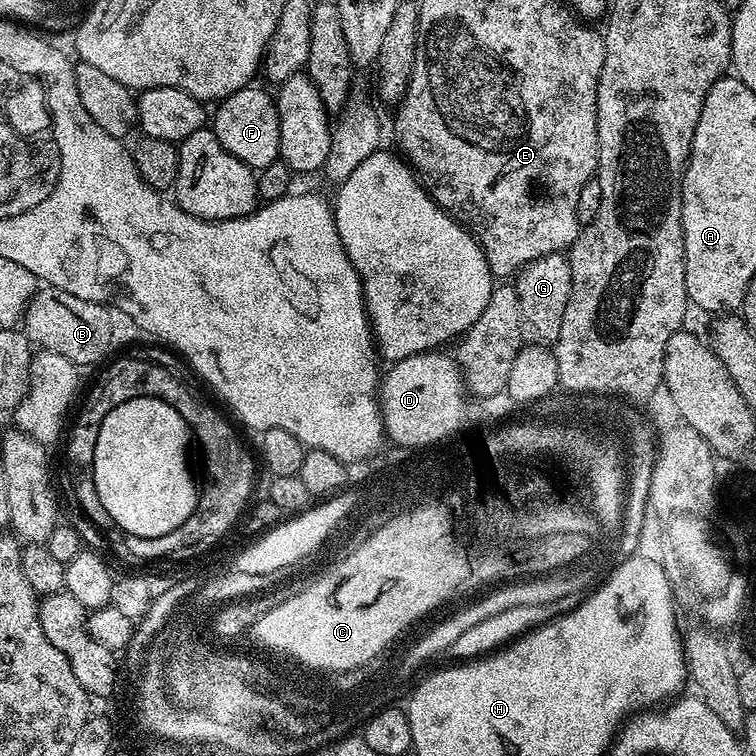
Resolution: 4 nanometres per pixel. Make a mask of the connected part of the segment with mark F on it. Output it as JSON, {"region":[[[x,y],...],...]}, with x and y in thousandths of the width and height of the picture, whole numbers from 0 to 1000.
{"region":[[[329,114],[304,124],[284,139],[286,149],[278,153],[278,168],[288,188],[310,209],[325,214],[335,225],[357,220],[370,204],[370,163],[361,123],[348,122],[340,114]]]}

